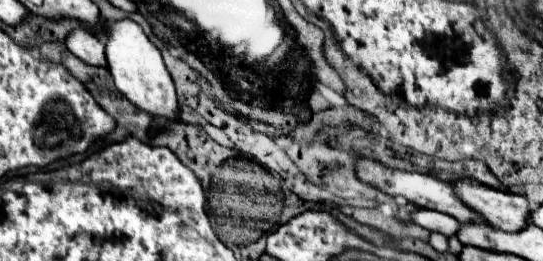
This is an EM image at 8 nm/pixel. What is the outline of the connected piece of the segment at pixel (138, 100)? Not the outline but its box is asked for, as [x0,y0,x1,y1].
[105,21,179,121]

